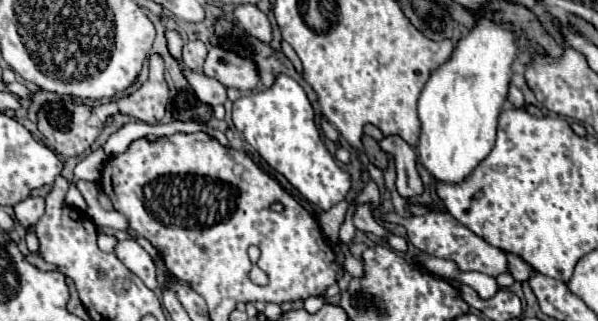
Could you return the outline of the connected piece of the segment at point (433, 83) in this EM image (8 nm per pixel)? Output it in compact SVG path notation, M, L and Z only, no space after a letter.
M477 19L473 31L469 31L459 45L455 47L451 59L443 63L437 71L431 73L419 97L419 119L421 119L421 137L417 143L417 155L423 167L435 181L457 185L473 173L473 169L489 155L495 145L497 117L507 99L511 65L517 59L517 37L511 31L511 25L497 25L489 19Z

